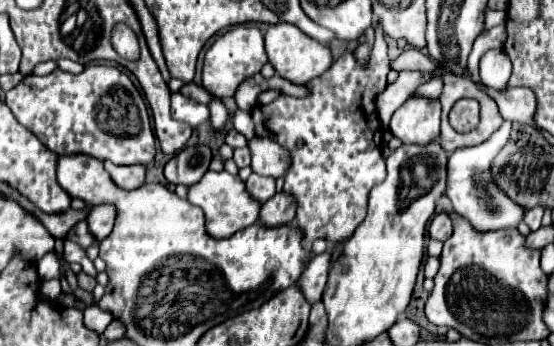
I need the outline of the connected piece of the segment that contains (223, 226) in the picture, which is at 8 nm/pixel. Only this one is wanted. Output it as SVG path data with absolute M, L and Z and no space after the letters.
M208 171L196 185L188 187L188 201L192 205L198 205L204 211L206 217L206 231L216 239L232 237L236 231L252 225L258 221L260 213L260 201L250 197L244 181L240 177L234 177L226 171Z

